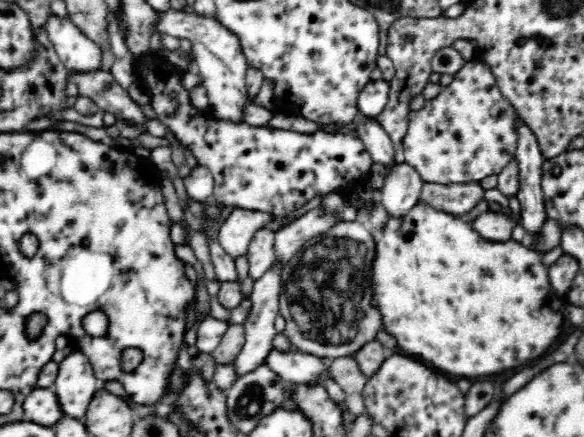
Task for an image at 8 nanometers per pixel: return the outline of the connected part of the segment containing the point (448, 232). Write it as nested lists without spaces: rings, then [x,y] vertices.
[[[418,202],[415,207],[409,210],[409,213],[401,217],[401,219],[389,219],[385,229],[377,232],[375,236],[376,253],[369,259],[371,269],[373,269],[373,307],[377,307],[383,315],[383,325],[385,329],[395,335],[397,343],[405,355],[418,360],[427,368],[431,365],[445,369],[447,373],[453,375],[465,375],[465,377],[481,377],[481,375],[493,375],[493,373],[501,373],[505,369],[513,369],[513,367],[521,367],[521,365],[529,366],[529,361],[539,361],[541,357],[547,355],[547,351],[551,347],[559,345],[559,337],[565,330],[565,319],[563,310],[566,299],[559,295],[551,285],[548,268],[542,261],[539,252],[527,247],[525,242],[516,242],[511,239],[506,242],[494,242],[482,239],[473,229],[472,225],[466,223],[461,217],[453,216],[449,212],[437,211],[427,204]]]

